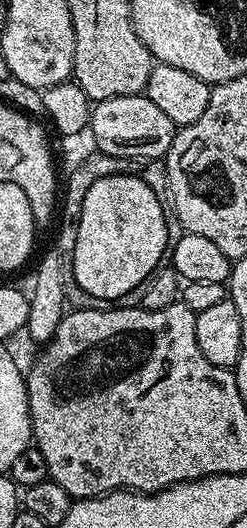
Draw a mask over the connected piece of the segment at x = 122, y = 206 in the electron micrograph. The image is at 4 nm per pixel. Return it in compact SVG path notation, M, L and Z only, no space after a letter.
M110 173L107 177L95 176L94 182L84 195L83 210L80 211L79 230L76 231L76 245L72 252L72 281L75 281L84 292L90 297L95 297L98 303L117 303L122 295L127 295L133 289L141 290L154 276L156 270L163 264L165 255L165 239L168 238L168 227L166 226L167 210L162 210L163 198L156 195L156 192L149 186L146 179L133 177L130 173Z

